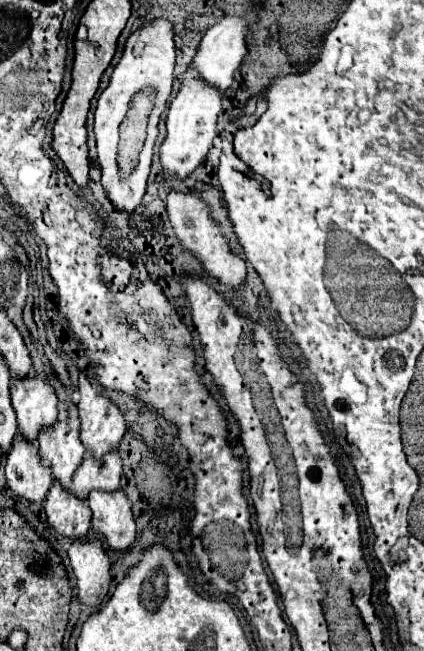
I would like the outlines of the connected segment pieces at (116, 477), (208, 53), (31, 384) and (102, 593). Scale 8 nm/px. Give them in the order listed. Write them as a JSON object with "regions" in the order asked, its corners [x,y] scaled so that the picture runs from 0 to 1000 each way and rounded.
{"regions":[[[[255,694],[245,707],[217,707],[217,700],[198,697],[189,719],[175,725],[170,753],[189,765],[208,765],[208,756],[231,750],[264,756],[283,750],[283,728],[288,728],[288,704],[274,694]]],[[[547,25],[547,28],[524,28],[514,37],[505,37],[500,43],[486,46],[486,52],[476,55],[476,65],[472,65],[472,74],[467,74],[467,83],[462,83],[462,104],[472,104],[476,117],[500,126],[519,144],[542,135],[547,129],[547,120],[552,120],[552,111],[561,108],[575,83],[585,80],[580,77],[580,65],[575,65],[575,55],[580,55],[580,46],[585,46],[585,34],[566,25]]],[[[80,575],[61,581],[28,578],[28,624],[42,639],[42,661],[57,673],[85,679],[99,657],[132,648],[137,611],[113,584]]],[[[175,829],[160,845],[160,854],[165,854],[170,876],[179,882],[179,891],[184,891],[189,925],[212,934],[231,934],[236,925],[250,919],[255,903],[259,903],[259,891],[264,891],[259,888],[259,857],[250,854],[245,836],[236,829]]]]}

